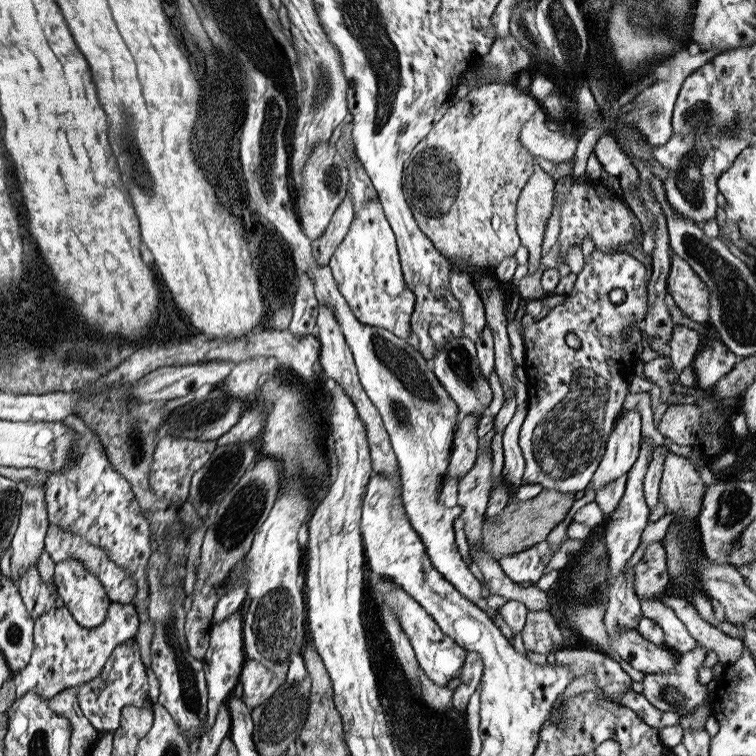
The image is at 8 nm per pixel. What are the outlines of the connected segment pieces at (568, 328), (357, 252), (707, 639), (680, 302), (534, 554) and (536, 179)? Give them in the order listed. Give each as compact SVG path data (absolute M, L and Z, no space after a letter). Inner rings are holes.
M595 250L587 256L585 268L577 274L573 290L565 296L565 300L555 306L543 320L533 320L529 314L523 316L523 346L527 348L525 368L527 376L527 416L519 430L519 448L525 458L525 472L521 484L541 484L545 490L559 492L579 492L585 490L593 480L595 472L603 460L603 448L607 448L607 440L613 434L611 428L619 416L623 416L623 400L627 396L627 380L633 374L633 358L617 356L623 346L623 336L635 320L641 322L647 312L647 286L645 286L647 268L623 252L603 252ZM611 290L623 290L627 296L625 304L611 304ZM567 334L575 334L581 340L579 348L567 346Z
M359 198L359 204L355 200L355 218L349 226L349 232L345 234L345 238L333 252L333 256L329 260L329 268L333 268L333 276L337 276L335 284L337 284L341 298L345 298L345 302L353 308L357 320L371 324L375 328L387 328L389 332L395 332L399 338L407 340L411 336L411 316L415 312L415 294L405 284L403 266L399 264L399 254L395 250L393 232L389 230L389 226L383 226L385 216L383 216L379 200L371 198L365 204L361 204L361 202L363 202L361 198Z
M669 592L669 596L665 596L661 602L673 608L673 614L677 614L677 618L683 622L689 636L695 640L699 648L705 648L707 652L717 654L721 666L729 666L741 656L743 642L731 636L725 636L721 630L703 622L703 618L699 618L697 614L697 608L687 598L681 598Z
M671 256L667 292L687 318L699 324L709 322L709 288L679 256Z
M547 540L517 554L507 554L499 560L501 570L517 584L537 582L543 576L543 570L547 570L549 562L551 562L551 550Z
M535 162L535 174L529 176L527 184L523 186L519 198L517 198L517 208L515 208L515 224L517 224L517 234L521 244L527 248L529 252L529 272L533 274L543 258L543 240L545 240L545 228L547 228L547 220L555 210L555 180L553 176L545 174L543 168L539 166L539 162Z

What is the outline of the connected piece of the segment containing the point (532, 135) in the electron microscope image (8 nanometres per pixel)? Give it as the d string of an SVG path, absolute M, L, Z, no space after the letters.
M541 110L533 116L521 132L521 142L533 158L543 158L555 166L571 164L577 158L579 138L573 134L561 134L559 126L551 126L549 116Z

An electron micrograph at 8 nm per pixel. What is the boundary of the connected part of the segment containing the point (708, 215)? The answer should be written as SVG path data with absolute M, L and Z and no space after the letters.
M747 114L743 118L727 122L723 128L713 126L709 132L703 134L673 134L663 146L655 146L653 158L667 170L665 192L675 212L685 220L695 220L697 224L711 220L717 214L719 176L733 166L735 158L741 154L741 150L749 148L751 142L755 142L755 128L753 116Z

